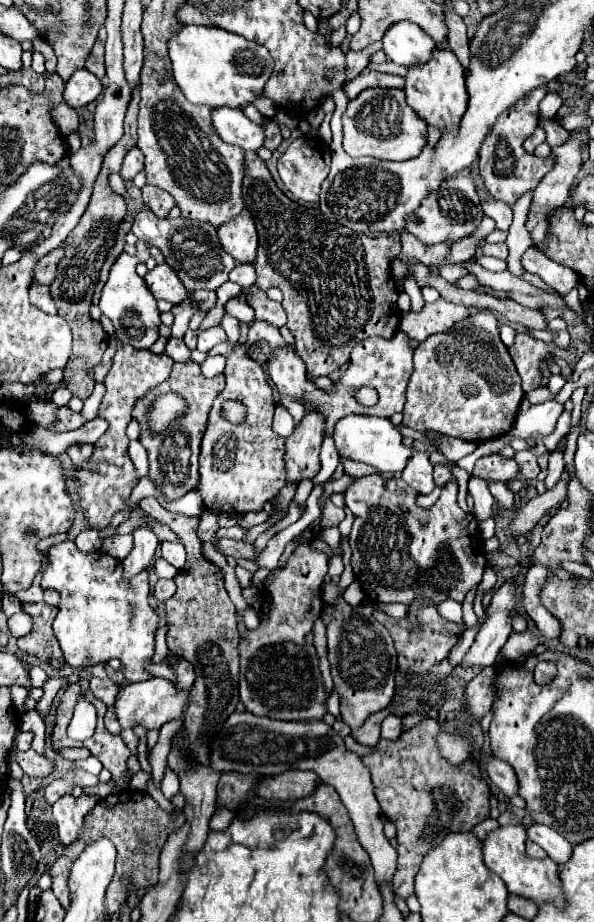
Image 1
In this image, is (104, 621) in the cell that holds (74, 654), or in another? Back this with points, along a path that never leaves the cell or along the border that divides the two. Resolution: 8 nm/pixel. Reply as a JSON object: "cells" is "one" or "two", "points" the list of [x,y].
{"cells":"one","points":[[88,638]]}

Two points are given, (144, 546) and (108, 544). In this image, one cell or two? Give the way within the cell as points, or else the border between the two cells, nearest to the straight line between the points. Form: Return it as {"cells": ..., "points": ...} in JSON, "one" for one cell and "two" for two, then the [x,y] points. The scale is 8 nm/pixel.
{"cells":"two","points":[[133,537],[133,547]]}

